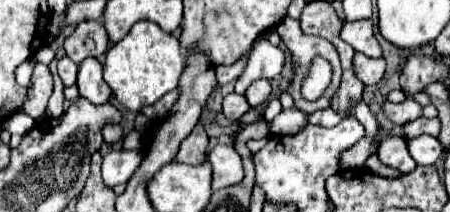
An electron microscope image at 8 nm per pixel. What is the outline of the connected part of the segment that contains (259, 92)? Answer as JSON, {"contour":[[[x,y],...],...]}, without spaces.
{"contour":[[[256,80],[252,82],[252,86],[246,90],[246,100],[250,102],[250,106],[260,106],[264,104],[272,94],[272,82],[270,80]]]}

